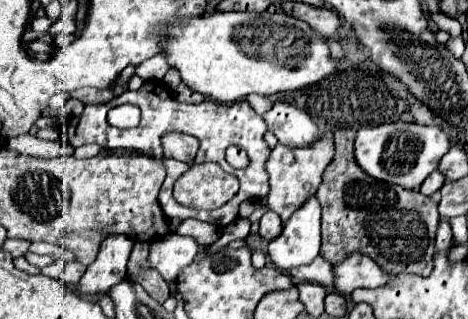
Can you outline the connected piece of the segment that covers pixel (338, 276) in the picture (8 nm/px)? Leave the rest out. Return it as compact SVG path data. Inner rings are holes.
M351 253L341 263L333 265L333 287L341 295L349 295L359 287L381 287L389 279L391 275L385 275L373 259L361 253Z

